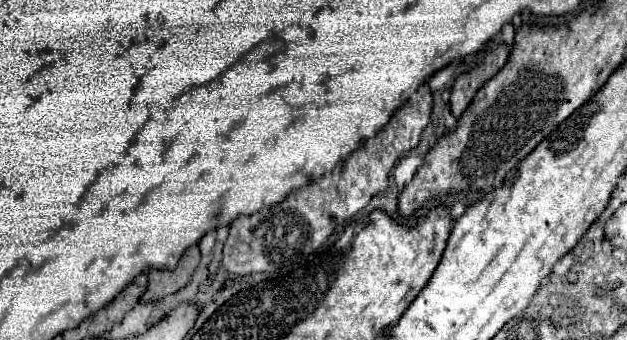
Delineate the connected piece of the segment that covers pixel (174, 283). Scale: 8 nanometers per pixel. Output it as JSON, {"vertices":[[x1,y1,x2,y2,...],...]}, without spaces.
{"vertices":[[192,246,184,252,176,270,166,272,166,270,152,268,148,272,148,290,142,294,140,304,154,304,154,302,166,298,168,294,174,294,180,288,184,288,190,282,198,264,200,264,200,250,198,250,198,246]]}

